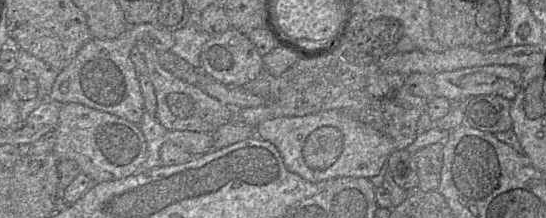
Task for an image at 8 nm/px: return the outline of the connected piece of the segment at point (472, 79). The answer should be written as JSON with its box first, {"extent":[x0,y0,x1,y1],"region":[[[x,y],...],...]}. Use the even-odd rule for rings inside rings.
{"extent":[433,65,522,101],"region":[[[482,65],[433,75],[435,96],[461,101],[476,95],[500,95],[513,100],[521,87],[522,69],[508,65]]]}

